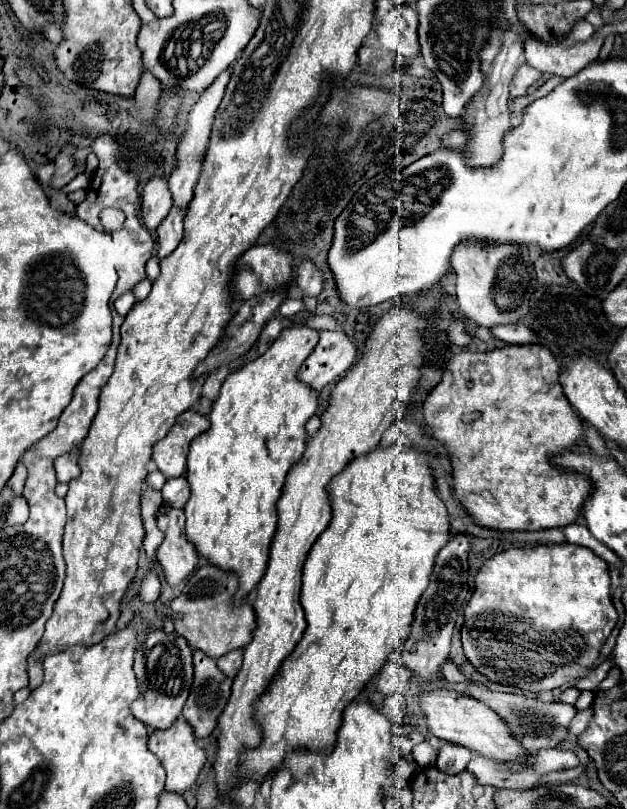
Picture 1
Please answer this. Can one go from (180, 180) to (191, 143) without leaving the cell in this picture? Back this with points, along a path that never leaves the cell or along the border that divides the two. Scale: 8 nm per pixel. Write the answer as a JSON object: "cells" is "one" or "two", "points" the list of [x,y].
{"cells":"one","points":[[185,162]]}

